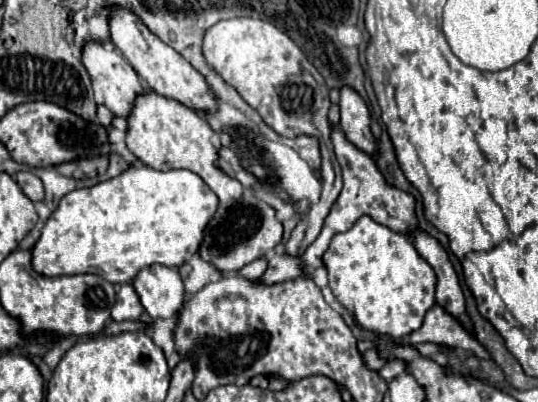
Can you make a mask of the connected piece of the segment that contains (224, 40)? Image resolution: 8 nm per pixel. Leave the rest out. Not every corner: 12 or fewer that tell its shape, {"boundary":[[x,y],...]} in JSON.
{"boundary":[[219,21],[203,57],[283,137],[321,143],[323,191],[287,253],[319,235],[343,183],[329,89],[275,25]]}

